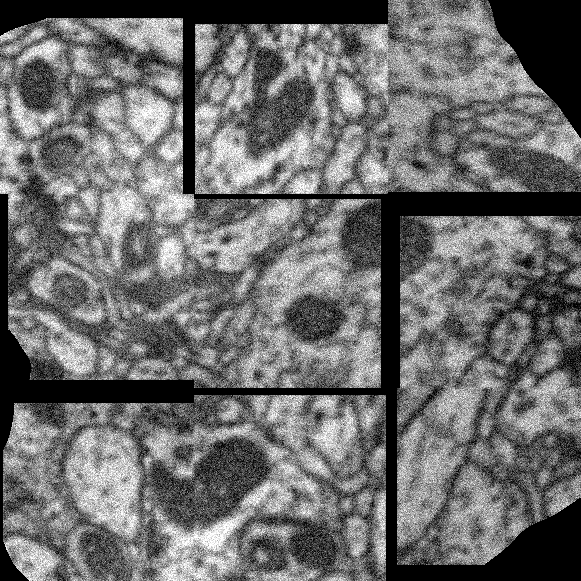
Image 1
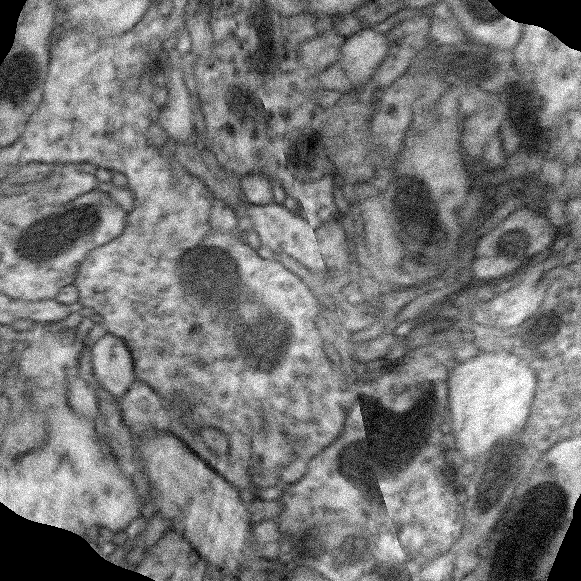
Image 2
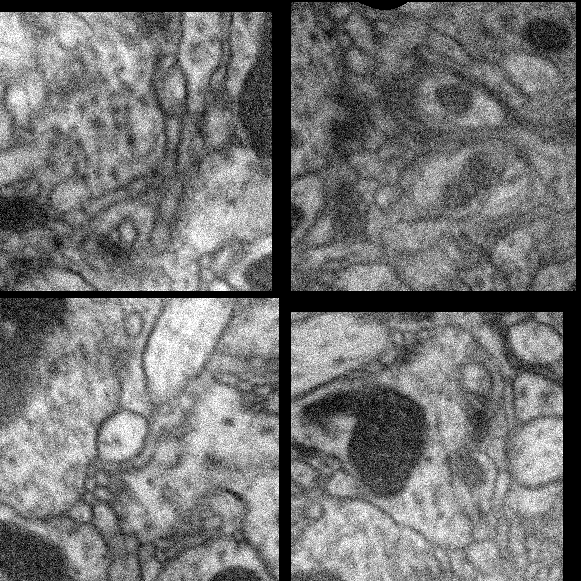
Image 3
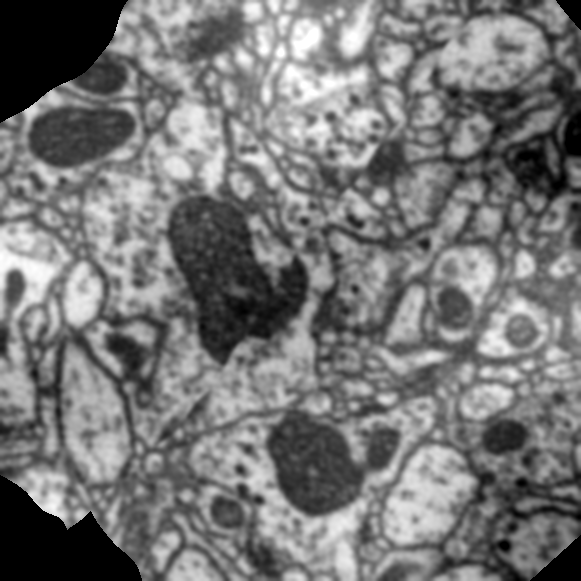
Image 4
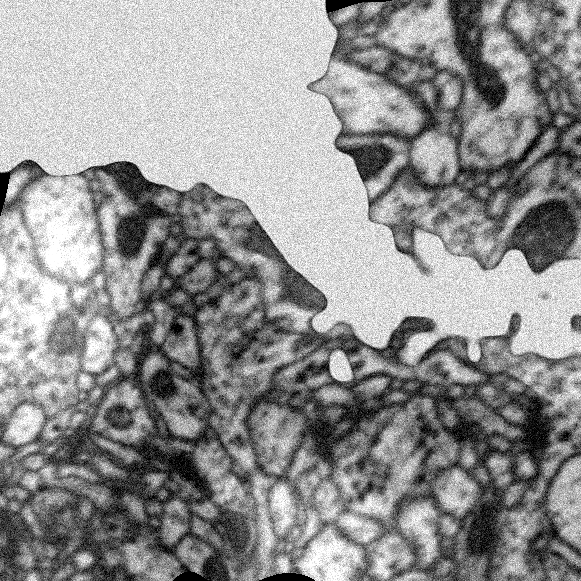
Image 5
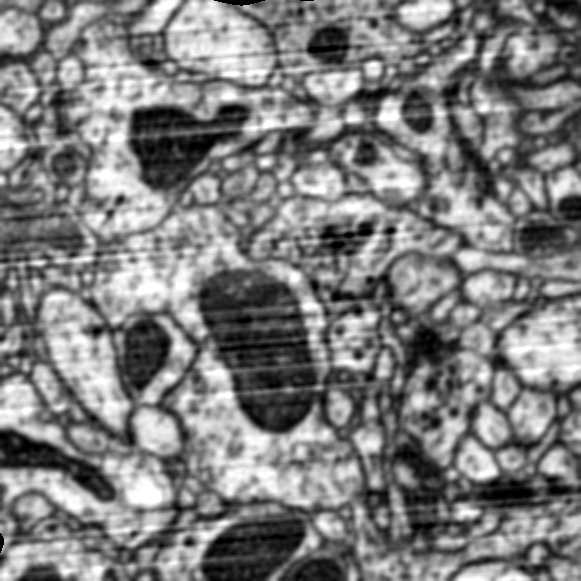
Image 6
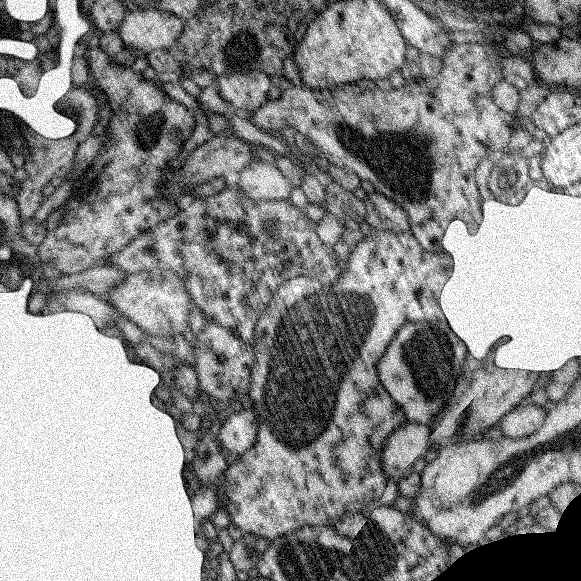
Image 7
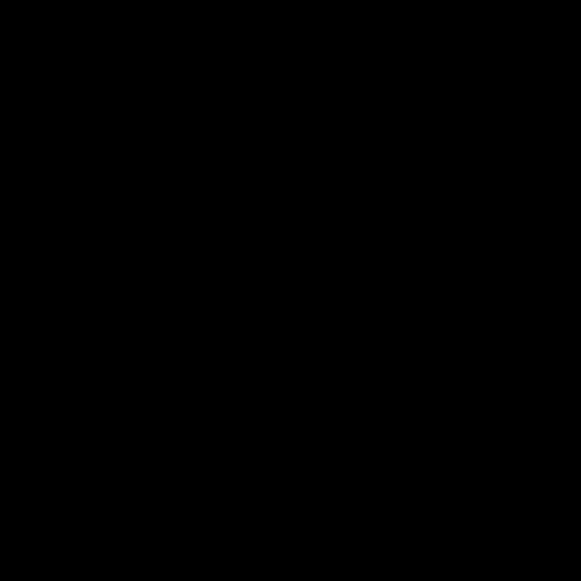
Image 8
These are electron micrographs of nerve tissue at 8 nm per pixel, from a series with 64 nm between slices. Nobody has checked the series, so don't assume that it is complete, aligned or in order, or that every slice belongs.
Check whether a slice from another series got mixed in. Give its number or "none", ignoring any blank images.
none

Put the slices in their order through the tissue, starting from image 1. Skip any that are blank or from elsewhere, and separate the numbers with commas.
1, 2, 3, 4, 5, 6, 7

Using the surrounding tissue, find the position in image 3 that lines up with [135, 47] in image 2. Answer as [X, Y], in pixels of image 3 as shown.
[93, 266]

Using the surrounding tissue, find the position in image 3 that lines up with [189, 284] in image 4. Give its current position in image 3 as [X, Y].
[42, 364]

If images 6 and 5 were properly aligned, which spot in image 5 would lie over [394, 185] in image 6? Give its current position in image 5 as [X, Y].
[186, 404]

